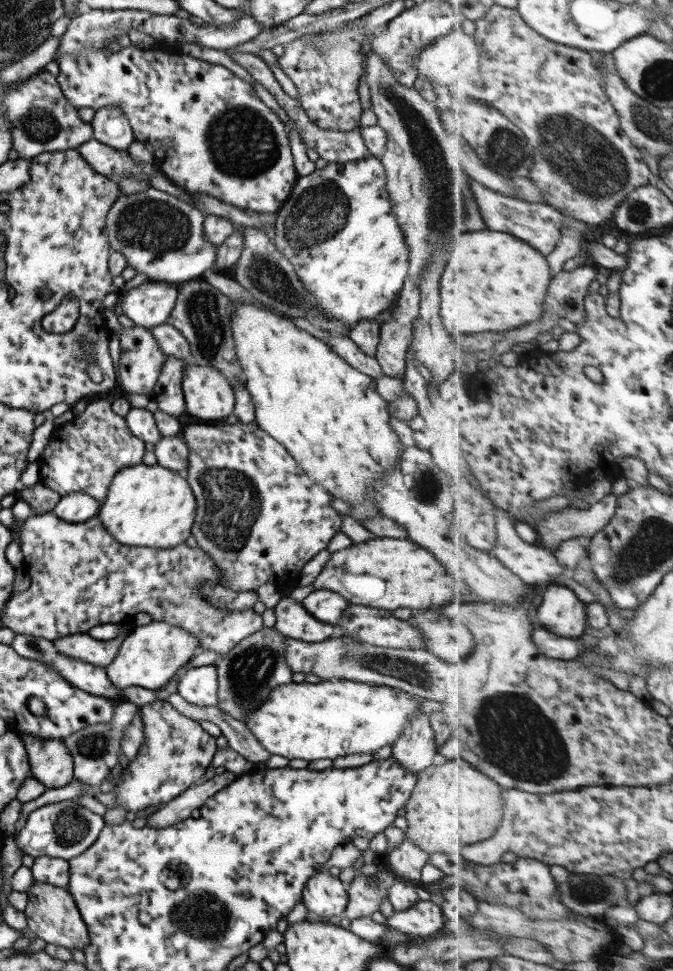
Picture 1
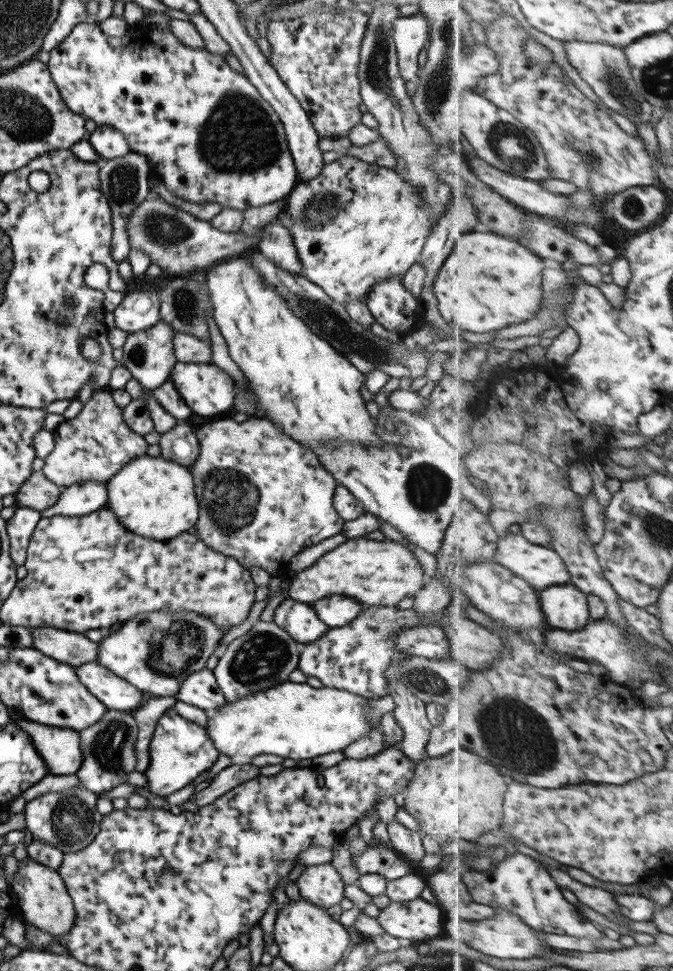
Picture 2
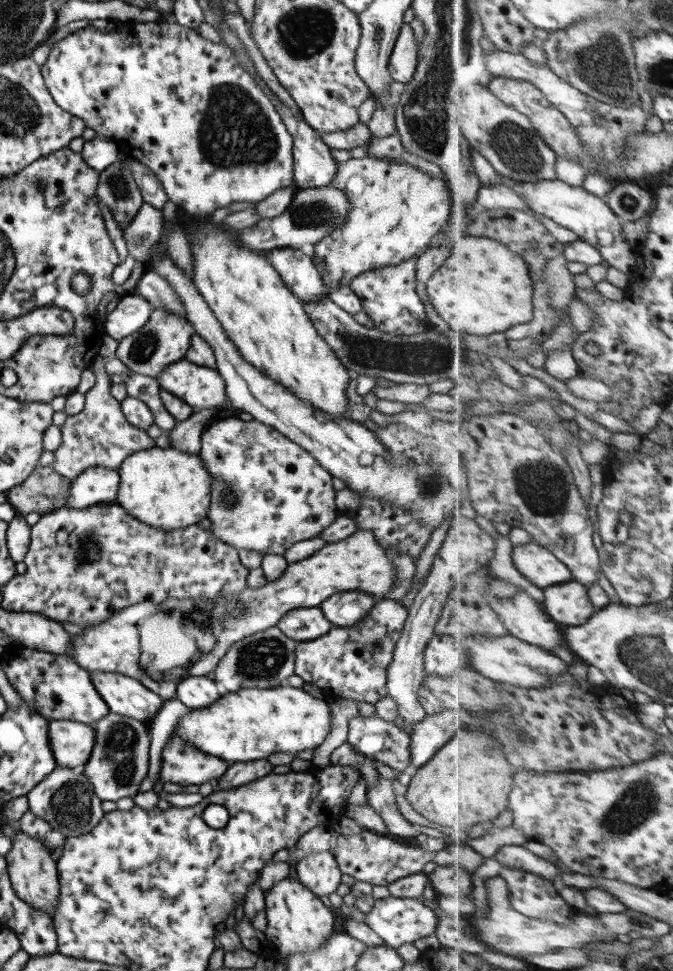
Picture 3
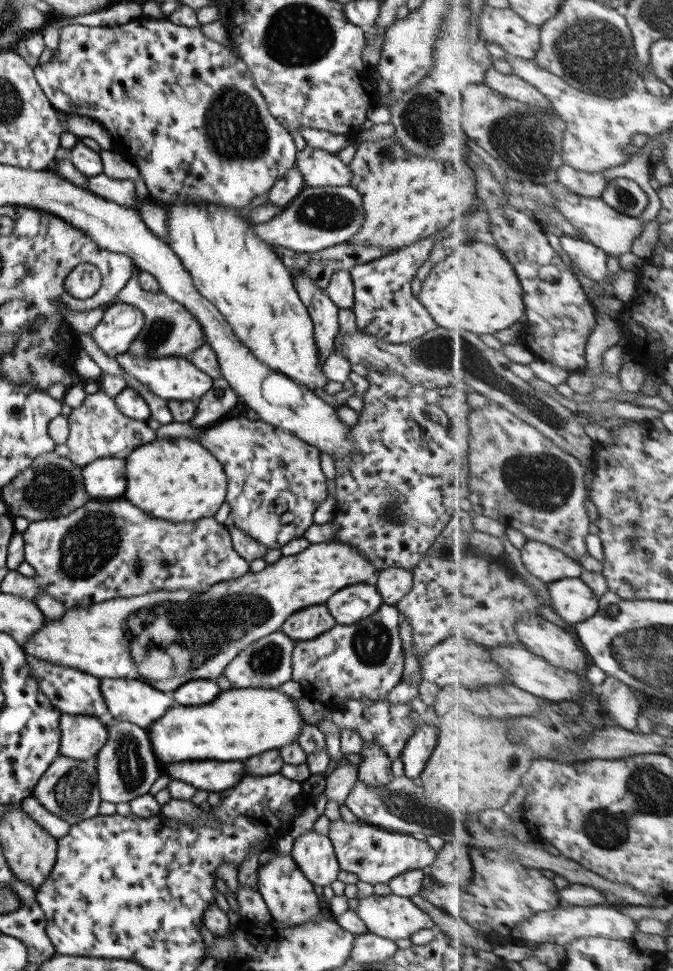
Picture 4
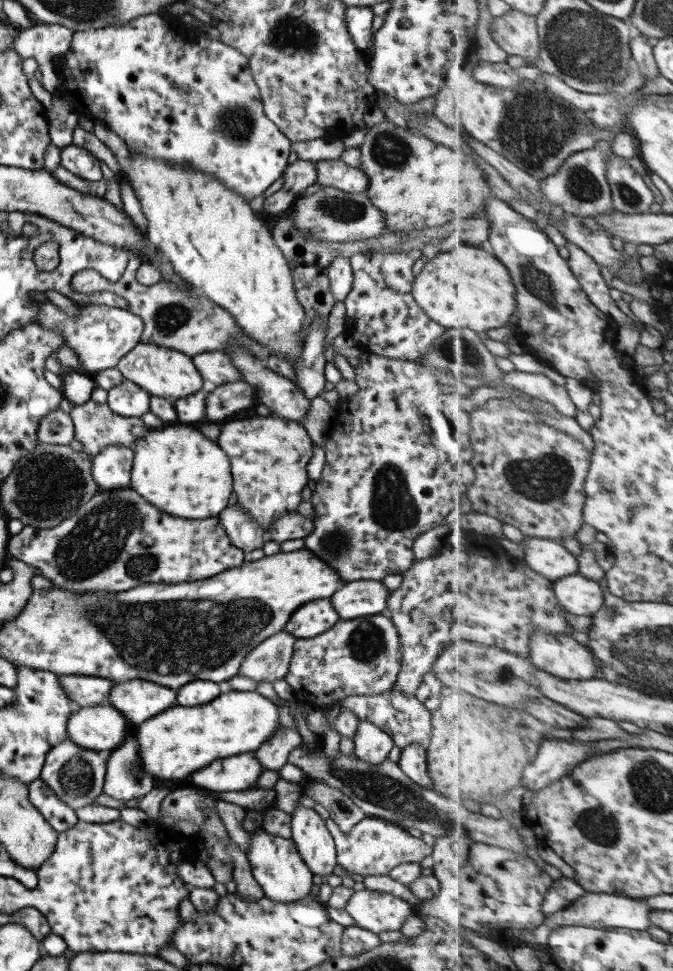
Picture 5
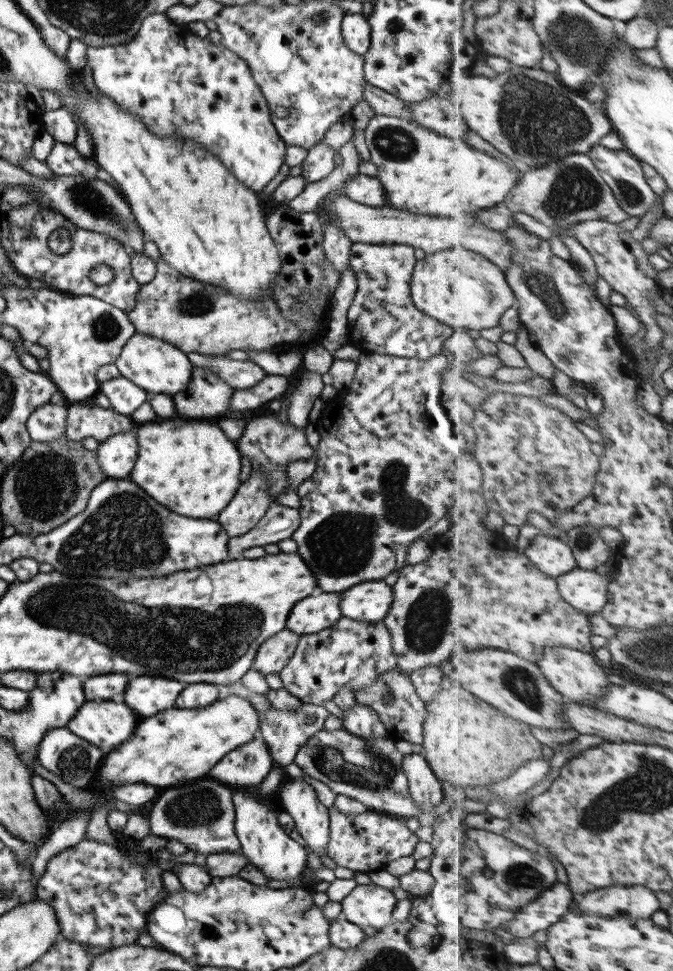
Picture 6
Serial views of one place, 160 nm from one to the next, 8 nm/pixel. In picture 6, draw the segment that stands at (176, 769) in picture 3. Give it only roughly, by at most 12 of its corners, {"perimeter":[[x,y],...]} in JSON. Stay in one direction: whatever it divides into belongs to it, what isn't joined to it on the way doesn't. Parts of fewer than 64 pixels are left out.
{"perimeter":[[257,735],[223,756],[211,781],[254,788],[274,767]]}

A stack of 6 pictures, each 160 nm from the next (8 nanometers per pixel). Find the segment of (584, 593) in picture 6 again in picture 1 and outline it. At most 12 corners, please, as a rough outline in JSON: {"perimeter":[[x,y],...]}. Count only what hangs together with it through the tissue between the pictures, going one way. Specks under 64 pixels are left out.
{"perimeter":[[551,584],[536,616],[565,638],[580,638],[589,623],[573,590]]}

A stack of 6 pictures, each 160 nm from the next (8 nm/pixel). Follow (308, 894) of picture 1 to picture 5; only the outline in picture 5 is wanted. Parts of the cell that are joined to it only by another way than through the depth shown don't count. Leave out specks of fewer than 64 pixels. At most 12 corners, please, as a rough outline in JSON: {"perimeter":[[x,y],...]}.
{"perimeter":[[300,797],[290,839],[325,883],[336,865],[334,840]]}

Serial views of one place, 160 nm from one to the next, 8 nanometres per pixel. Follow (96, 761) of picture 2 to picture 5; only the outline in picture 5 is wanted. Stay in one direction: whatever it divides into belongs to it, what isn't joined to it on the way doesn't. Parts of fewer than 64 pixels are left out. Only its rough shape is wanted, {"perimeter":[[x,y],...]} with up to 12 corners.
{"perimeter":[[130,732],[105,762],[102,793],[142,798],[153,778]]}

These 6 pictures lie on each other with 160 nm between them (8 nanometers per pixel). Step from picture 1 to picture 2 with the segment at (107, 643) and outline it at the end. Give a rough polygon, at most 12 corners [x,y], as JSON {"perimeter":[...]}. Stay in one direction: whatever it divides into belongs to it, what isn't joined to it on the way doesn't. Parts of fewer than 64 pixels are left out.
{"perimeter":[[46,626],[27,630],[32,647],[76,667],[96,660],[84,633]]}

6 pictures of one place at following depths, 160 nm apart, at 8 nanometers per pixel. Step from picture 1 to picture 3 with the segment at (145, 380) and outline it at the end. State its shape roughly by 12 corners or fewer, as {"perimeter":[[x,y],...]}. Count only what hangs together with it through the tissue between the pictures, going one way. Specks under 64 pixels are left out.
{"perimeter":[[153,309],[119,340],[114,358],[158,378],[184,357],[194,329],[181,315]]}

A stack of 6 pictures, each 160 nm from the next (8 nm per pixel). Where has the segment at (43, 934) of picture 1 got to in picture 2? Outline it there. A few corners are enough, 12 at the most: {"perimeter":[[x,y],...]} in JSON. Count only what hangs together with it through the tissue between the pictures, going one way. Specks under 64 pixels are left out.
{"perimeter":[[27,856],[10,889],[26,924],[57,936],[74,908],[57,871]]}

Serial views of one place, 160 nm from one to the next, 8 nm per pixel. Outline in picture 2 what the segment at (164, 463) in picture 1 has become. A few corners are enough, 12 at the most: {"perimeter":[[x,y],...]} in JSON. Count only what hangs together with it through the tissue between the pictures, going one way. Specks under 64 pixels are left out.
{"perimeter":[[189,422],[159,434],[160,456],[185,467],[198,455]]}

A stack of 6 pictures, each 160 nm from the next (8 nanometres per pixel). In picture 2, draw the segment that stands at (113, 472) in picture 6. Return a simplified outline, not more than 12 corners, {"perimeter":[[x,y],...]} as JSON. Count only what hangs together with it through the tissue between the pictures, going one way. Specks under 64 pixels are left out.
{"perimeter":[[106,482],[61,488],[47,516],[85,516],[105,507]]}

